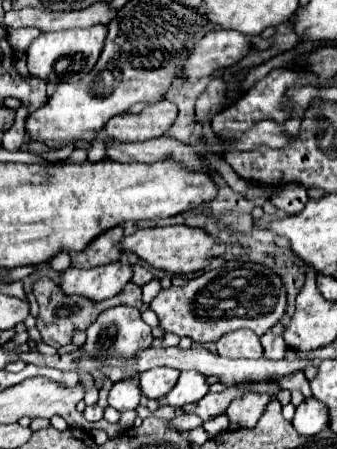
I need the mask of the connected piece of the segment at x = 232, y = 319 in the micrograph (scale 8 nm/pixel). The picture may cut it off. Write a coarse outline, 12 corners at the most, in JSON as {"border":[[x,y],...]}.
{"border":[[252,262],[170,286],[150,302],[166,332],[212,342],[268,332],[278,274]]}

